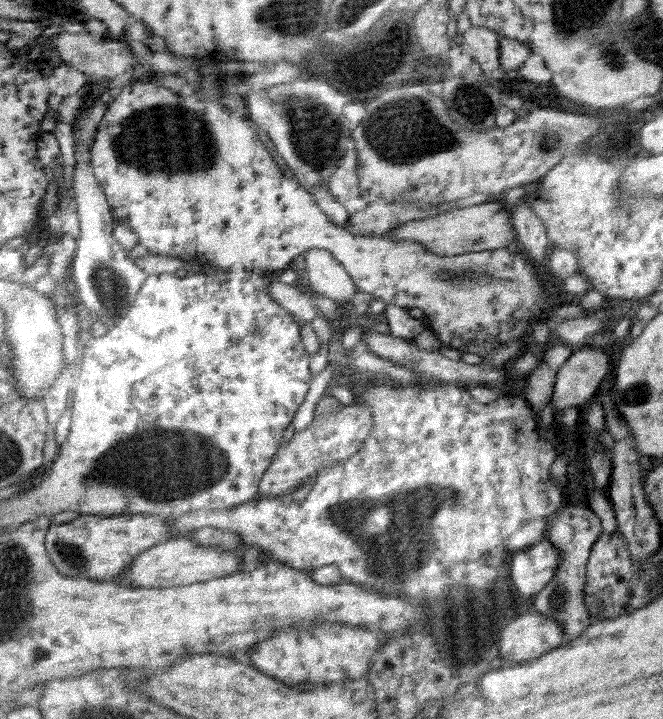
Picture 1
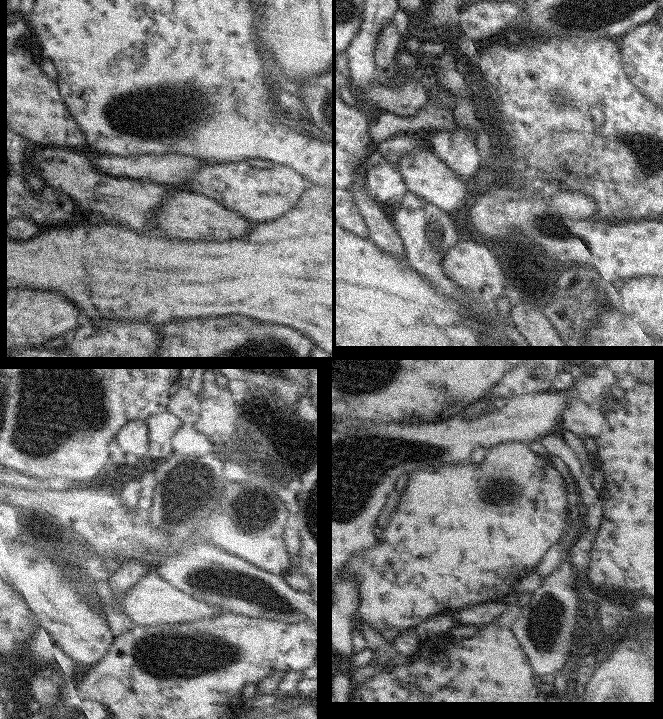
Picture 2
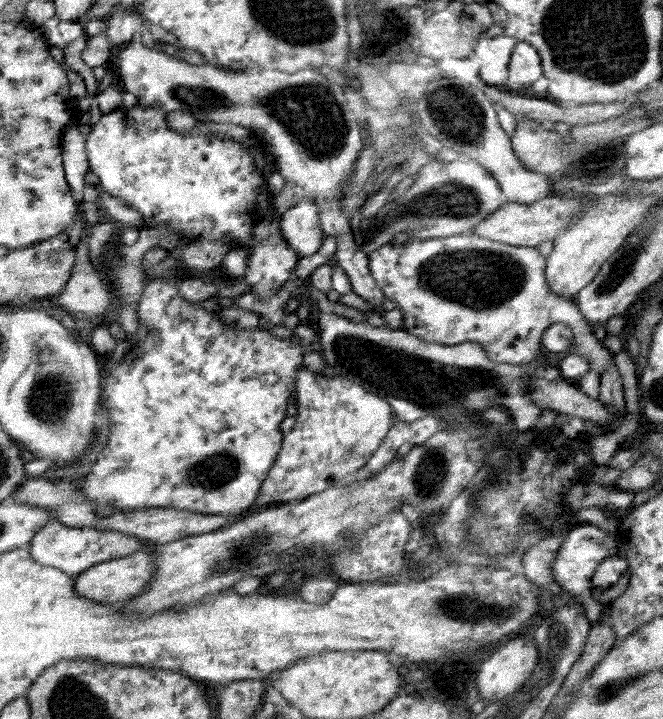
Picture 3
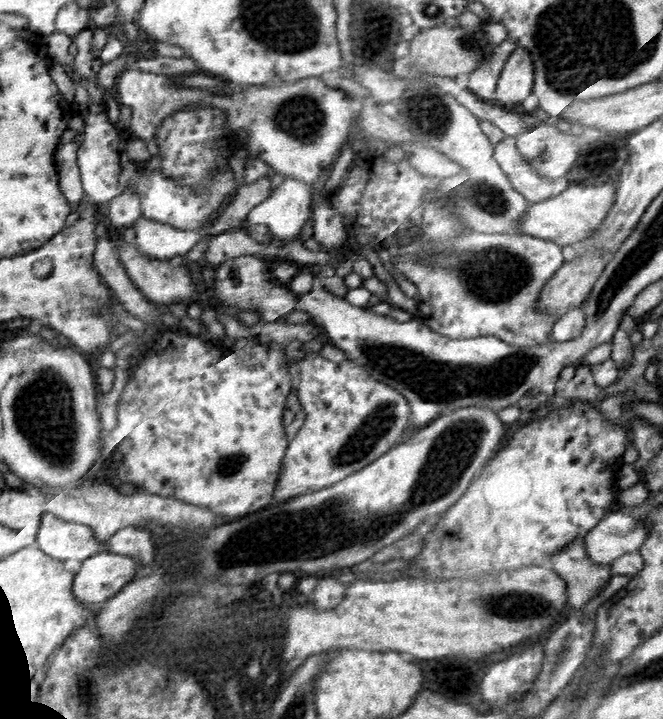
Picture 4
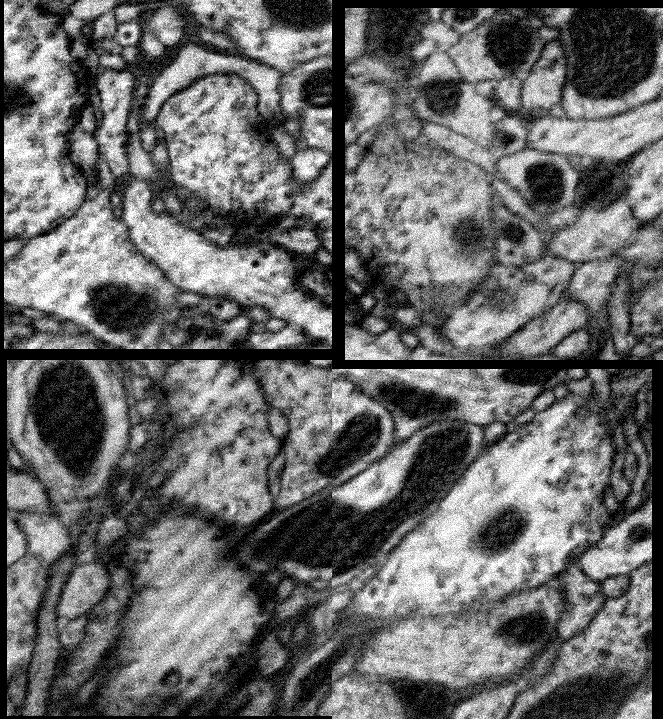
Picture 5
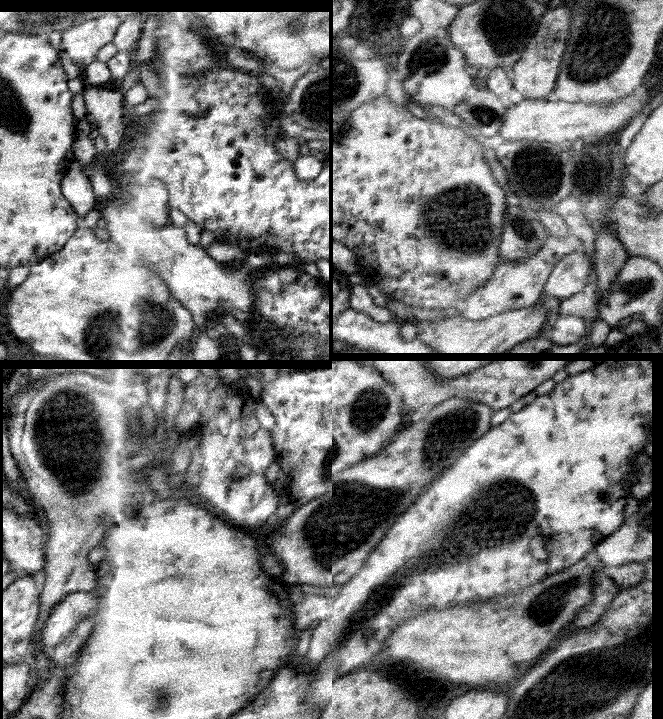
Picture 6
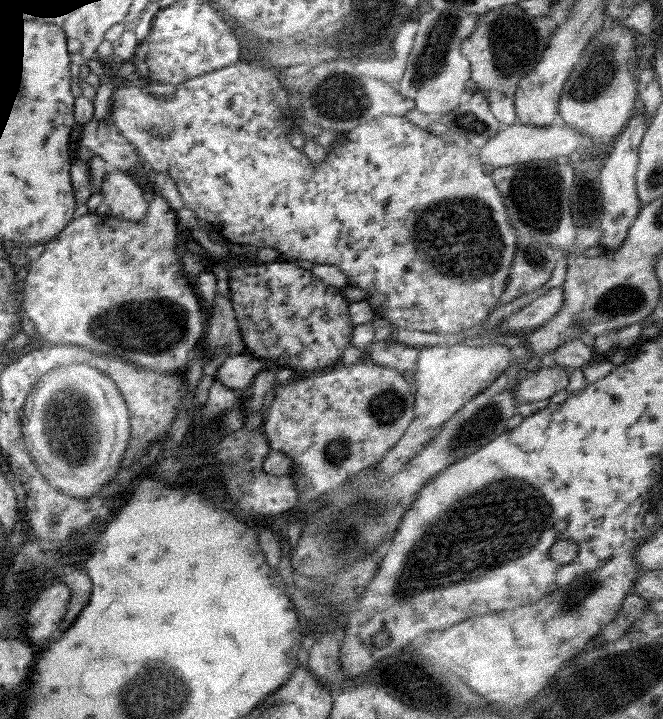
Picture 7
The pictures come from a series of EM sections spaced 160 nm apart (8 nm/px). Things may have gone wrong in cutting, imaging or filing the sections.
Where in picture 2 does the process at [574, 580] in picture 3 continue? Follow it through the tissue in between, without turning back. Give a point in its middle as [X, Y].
[423, 174]

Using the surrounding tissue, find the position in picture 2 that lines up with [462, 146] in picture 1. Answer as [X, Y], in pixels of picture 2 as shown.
[191, 525]

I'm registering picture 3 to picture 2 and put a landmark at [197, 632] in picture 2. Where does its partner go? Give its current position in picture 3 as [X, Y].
[456, 253]

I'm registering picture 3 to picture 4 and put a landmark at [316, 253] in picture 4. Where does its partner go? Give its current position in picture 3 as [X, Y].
[327, 244]

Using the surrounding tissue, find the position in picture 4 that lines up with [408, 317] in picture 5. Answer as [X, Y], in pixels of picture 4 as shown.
[406, 301]

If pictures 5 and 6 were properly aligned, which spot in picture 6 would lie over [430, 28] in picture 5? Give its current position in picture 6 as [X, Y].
[418, 7]

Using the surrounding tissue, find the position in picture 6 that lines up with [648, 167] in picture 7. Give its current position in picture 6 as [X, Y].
[649, 153]

